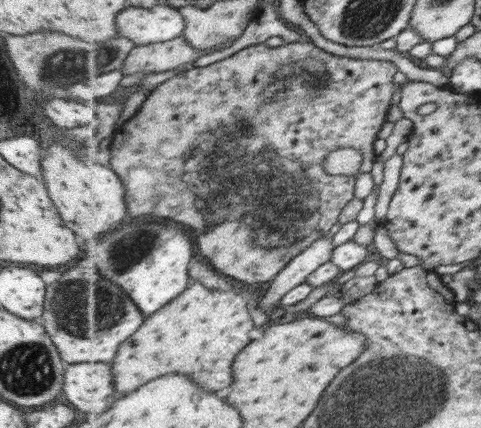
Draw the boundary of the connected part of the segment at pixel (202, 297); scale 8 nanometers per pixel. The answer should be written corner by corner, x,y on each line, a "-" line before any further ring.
194,281
179,300
161,308
155,316
147,316
147,324
143,323
143,328
119,348
119,356
113,360
119,394
125,396
143,384
173,372
187,374
213,392
233,384
233,362
237,354
249,346
249,332
255,328
249,310
249,302
253,300
257,300
257,292
249,288
223,292

